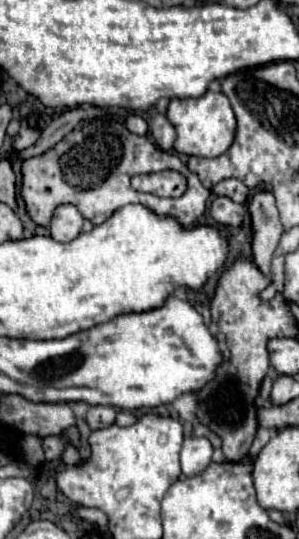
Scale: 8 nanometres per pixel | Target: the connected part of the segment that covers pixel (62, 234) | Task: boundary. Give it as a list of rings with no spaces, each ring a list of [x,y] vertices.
[[[74,205],[56,207],[56,211],[52,215],[52,223],[50,223],[52,239],[56,239],[60,243],[70,243],[72,239],[76,239],[80,235],[82,221],[84,221],[84,217]]]

